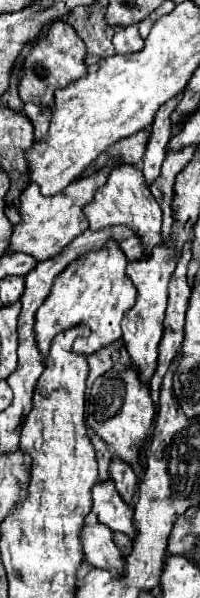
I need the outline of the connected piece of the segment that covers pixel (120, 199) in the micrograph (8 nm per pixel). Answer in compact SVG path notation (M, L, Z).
M121 165L121 167L115 167L113 171L109 171L107 183L103 187L99 187L93 201L89 205L85 205L83 211L91 223L91 227L89 227L91 231L99 231L109 225L133 227L137 231L137 235L141 237L145 255L155 245L159 245L163 241L163 237L161 237L161 207L155 201L155 197L151 195L141 169L137 169L135 165Z

